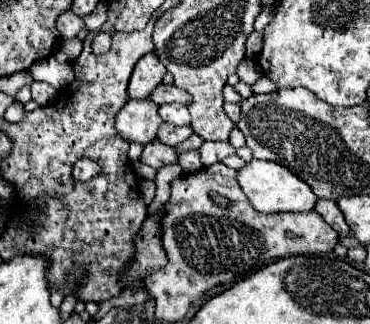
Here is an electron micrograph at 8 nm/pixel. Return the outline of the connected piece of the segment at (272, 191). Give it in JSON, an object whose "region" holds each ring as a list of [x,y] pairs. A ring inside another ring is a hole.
{"region":[[[252,159],[246,163],[244,169],[238,171],[238,183],[244,189],[246,197],[250,203],[260,211],[260,213],[302,213],[302,211],[312,211],[314,203],[318,197],[310,191],[310,185],[302,179],[298,179],[294,173],[290,173],[286,167],[274,161],[258,161]]]}

